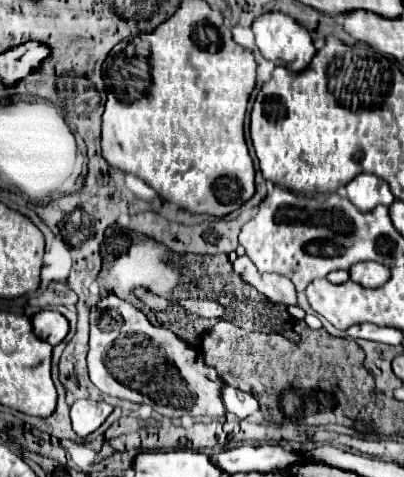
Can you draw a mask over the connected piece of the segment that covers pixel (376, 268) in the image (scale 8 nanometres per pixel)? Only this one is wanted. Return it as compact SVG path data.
M362 261L350 267L350 279L362 287L380 287L388 277L388 267L374 261Z

